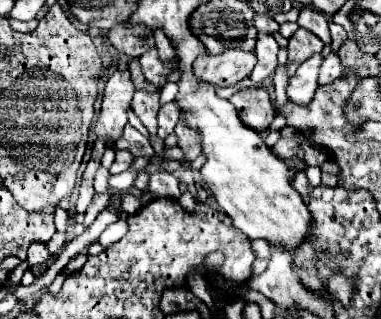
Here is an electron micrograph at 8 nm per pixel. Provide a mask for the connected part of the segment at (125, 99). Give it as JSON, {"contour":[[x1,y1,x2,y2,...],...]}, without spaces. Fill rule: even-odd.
{"contour":[[117,70,105,86,101,114,95,124,95,134,99,138,111,138,117,140,123,132,123,126,127,124,127,110,133,100,133,80,129,70]]}

